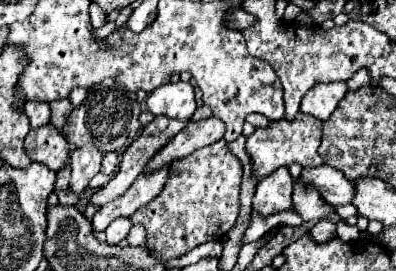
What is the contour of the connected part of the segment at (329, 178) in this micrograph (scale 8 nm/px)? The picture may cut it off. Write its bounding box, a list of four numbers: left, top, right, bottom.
[298,164,354,206]

